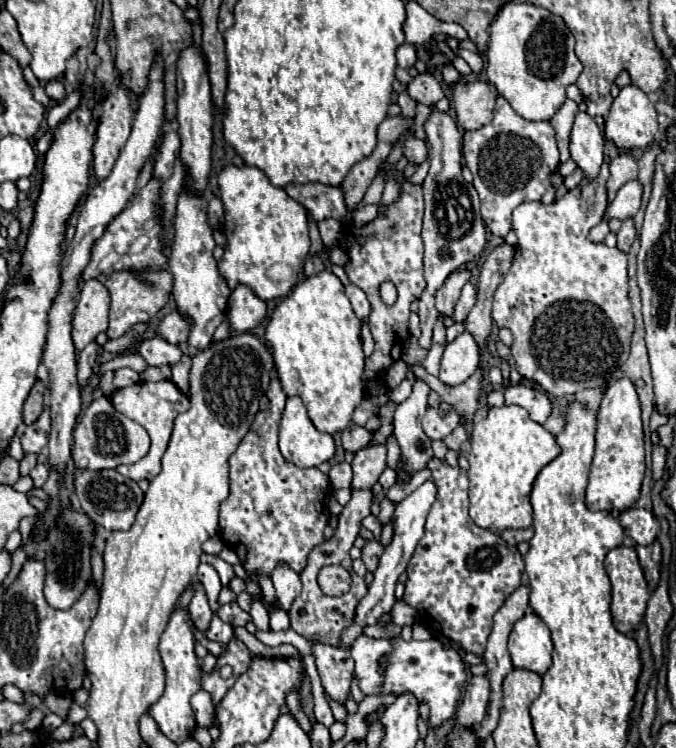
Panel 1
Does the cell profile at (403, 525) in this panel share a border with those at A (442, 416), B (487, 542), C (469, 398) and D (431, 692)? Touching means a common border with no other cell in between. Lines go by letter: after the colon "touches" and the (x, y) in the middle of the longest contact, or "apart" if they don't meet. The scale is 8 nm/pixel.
A: apart
B: touches (424, 524)
C: apart
D: touches (354, 640)

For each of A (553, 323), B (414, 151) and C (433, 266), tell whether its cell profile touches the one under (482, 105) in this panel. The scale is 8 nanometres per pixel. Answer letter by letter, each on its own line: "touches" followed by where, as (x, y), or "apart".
A: apart
B: apart
C: touches (457, 123)

